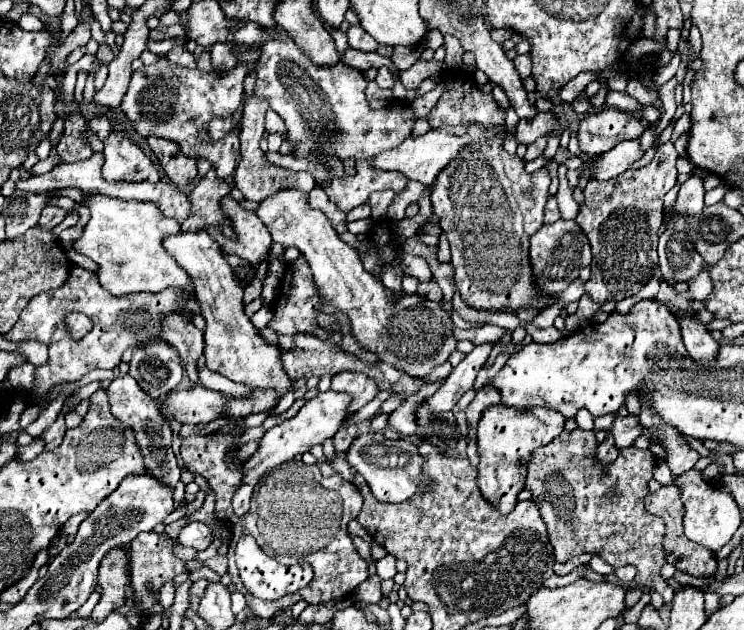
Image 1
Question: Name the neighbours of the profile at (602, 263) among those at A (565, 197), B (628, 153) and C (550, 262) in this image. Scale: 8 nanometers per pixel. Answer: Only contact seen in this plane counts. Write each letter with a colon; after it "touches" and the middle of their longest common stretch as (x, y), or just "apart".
A: touches (576, 213)
B: touches (610, 178)
C: touches (583, 232)

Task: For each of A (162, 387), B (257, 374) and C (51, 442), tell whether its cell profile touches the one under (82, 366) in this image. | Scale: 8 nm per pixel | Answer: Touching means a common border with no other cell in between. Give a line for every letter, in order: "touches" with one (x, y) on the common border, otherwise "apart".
A: touches (149, 343)
B: touches (198, 301)
C: apart

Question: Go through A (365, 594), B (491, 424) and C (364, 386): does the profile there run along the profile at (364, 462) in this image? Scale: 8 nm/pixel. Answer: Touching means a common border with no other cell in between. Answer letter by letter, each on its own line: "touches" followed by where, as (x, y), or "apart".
A: apart
B: apart
C: apart

